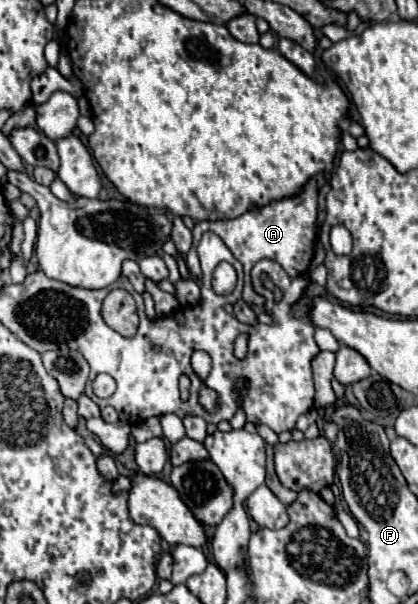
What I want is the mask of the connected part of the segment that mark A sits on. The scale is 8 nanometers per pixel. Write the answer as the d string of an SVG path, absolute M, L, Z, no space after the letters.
M310 181L304 191L294 197L294 199L284 199L284 201L274 201L272 205L266 205L264 209L252 209L236 219L224 219L224 221L200 221L194 225L192 235L192 247L186 255L186 264L190 269L190 275L193 278L200 279L202 274L200 261L196 255L196 245L200 243L202 233L212 231L216 233L226 245L228 249L234 253L234 257L244 265L244 301L248 305L258 305L264 307L264 297L260 297L254 287L252 287L252 279L250 279L250 271L256 265L256 261L260 259L272 259L276 263L282 265L282 269L290 275L290 277L298 277L302 275L308 265L310 265L310 253L314 253L314 243L316 243L316 213L318 213L318 189L316 183Z

